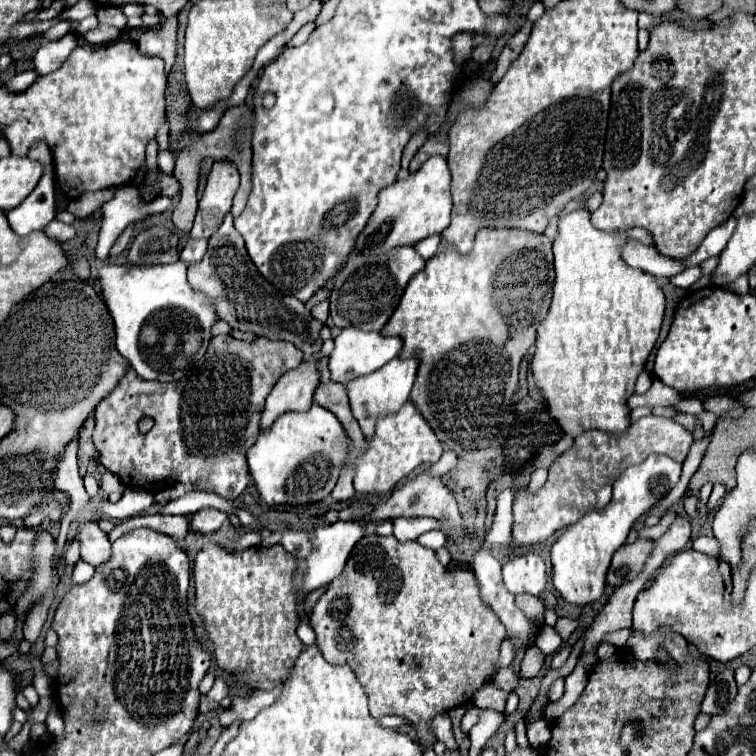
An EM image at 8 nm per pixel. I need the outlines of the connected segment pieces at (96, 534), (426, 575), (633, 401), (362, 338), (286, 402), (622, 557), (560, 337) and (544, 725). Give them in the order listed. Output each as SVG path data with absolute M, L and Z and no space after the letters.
M95 522L79 524L77 538L81 542L81 560L87 564L99 566L111 558L111 542Z
M365 534L353 548L345 570L329 584L327 592L319 598L319 602L315 604L311 618L309 618L315 634L317 634L317 646L323 652L323 656L331 662L331 664L347 664L351 666L351 670L355 672L357 680L361 682L361 686L365 688L365 694L369 698L369 712L373 718L381 718L387 714L395 714L401 716L403 720L407 720L413 730L417 732L417 744L421 746L421 750L429 750L437 738L431 732L429 724L435 716L439 714L447 714L451 708L457 706L465 706L467 702L473 700L473 694L493 676L495 672L495 662L499 658L499 646L505 638L505 626L501 624L499 616L481 600L479 594L479 584L473 572L469 570L447 570L439 564L435 552L431 548L423 548L417 542L399 542L395 536L379 536L379 534Z
M653 380L651 388L645 394L633 394L629 398L629 408L637 408L637 406L677 406L683 400L683 394L679 394L677 390L665 386L661 380Z
M345 328L335 336L335 350L329 356L329 372L333 382L341 382L347 384L353 378L371 374L375 370L379 370L381 366L385 366L391 358L395 358L401 350L403 342L397 336L383 336L379 332L363 332L357 328Z
M317 358L313 362L303 362L297 370L285 374L267 396L267 404L261 414L261 430L267 430L285 412L307 412L313 404L317 382Z
M635 540L633 544L621 546L613 554L613 562L607 572L607 584L617 588L617 586L637 578L643 572L645 562L653 552L653 546L655 546L653 540Z
M575 210L561 216L559 234L553 240L557 278L549 314L537 326L537 350L531 360L531 372L549 414L571 438L577 438L587 430L621 434L629 428L631 410L627 408L627 398L635 392L637 376L645 368L649 352L661 332L665 296L651 274L631 268L619 258L619 250L625 242L627 238L621 232L593 228L587 210Z
M537 720L533 724L527 726L527 738L529 738L529 744L533 748L541 748L549 742L551 738L551 726L547 720Z

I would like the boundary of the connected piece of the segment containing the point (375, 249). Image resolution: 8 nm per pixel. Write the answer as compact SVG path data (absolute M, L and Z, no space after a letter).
M433 156L421 166L421 170L409 174L409 178L397 180L395 184L383 188L375 212L371 214L361 236L357 236L355 250L377 256L397 246L413 246L415 242L427 236L441 234L451 222L453 202L449 186L451 186L451 172L447 160L441 156Z

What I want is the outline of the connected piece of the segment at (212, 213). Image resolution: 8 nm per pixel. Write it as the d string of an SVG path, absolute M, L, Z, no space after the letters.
M215 162L205 192L199 200L193 230L189 232L187 240L209 238L221 226L225 214L231 210L231 202L237 188L239 188L237 168L231 162Z

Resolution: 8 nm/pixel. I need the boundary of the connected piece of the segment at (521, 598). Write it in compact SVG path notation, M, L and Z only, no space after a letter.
M520 594L515 599L516 605L524 612L536 630L544 623L544 603L531 594Z

